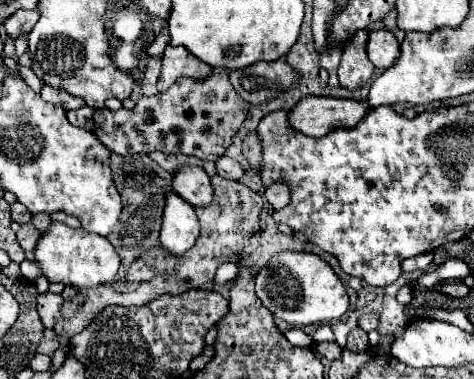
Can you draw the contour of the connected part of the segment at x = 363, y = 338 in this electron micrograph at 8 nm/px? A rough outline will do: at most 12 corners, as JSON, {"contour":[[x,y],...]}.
{"contour":[[361,327],[347,337],[347,349],[353,353],[369,349],[369,337]]}

